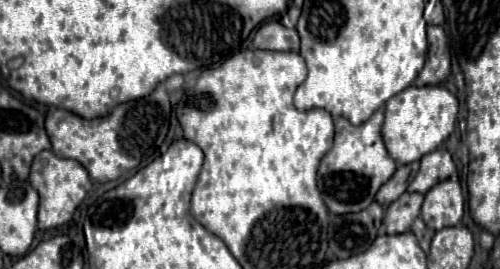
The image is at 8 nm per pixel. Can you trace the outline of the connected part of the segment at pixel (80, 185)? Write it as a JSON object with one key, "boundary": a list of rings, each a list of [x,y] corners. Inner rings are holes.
{"boundary":[[[44,150],[32,160],[28,180],[32,188],[36,188],[36,192],[40,194],[40,208],[38,208],[38,228],[40,230],[56,228],[72,220],[74,210],[84,200],[86,192],[92,188],[90,176],[82,164],[76,164],[76,160],[68,160],[68,158],[58,158],[52,150]],[[42,166],[44,166],[44,172],[42,172]]]}

